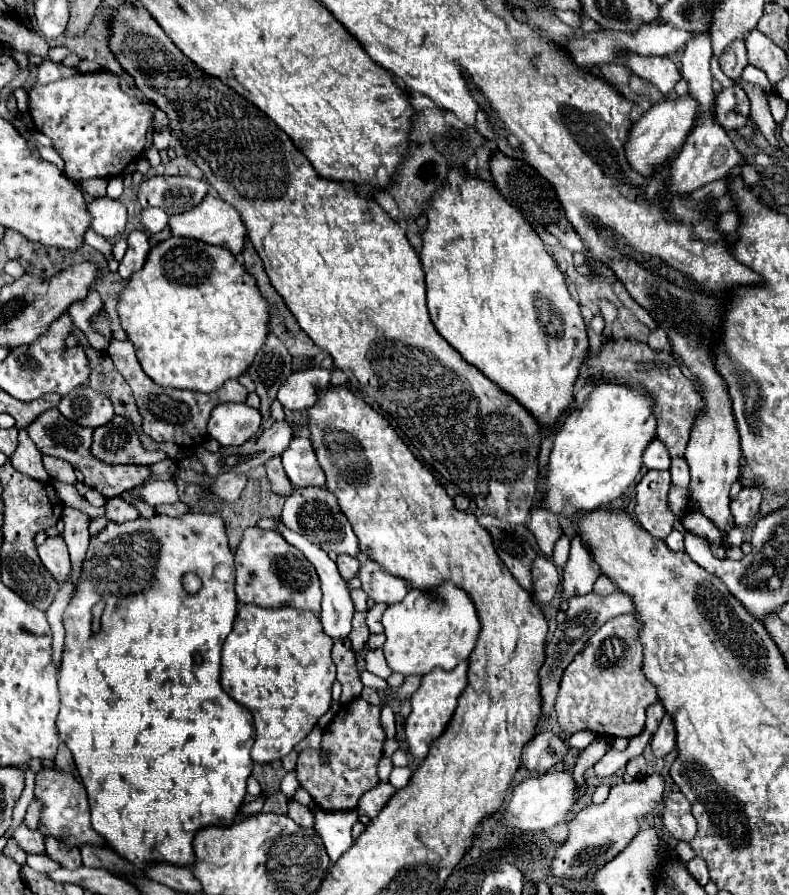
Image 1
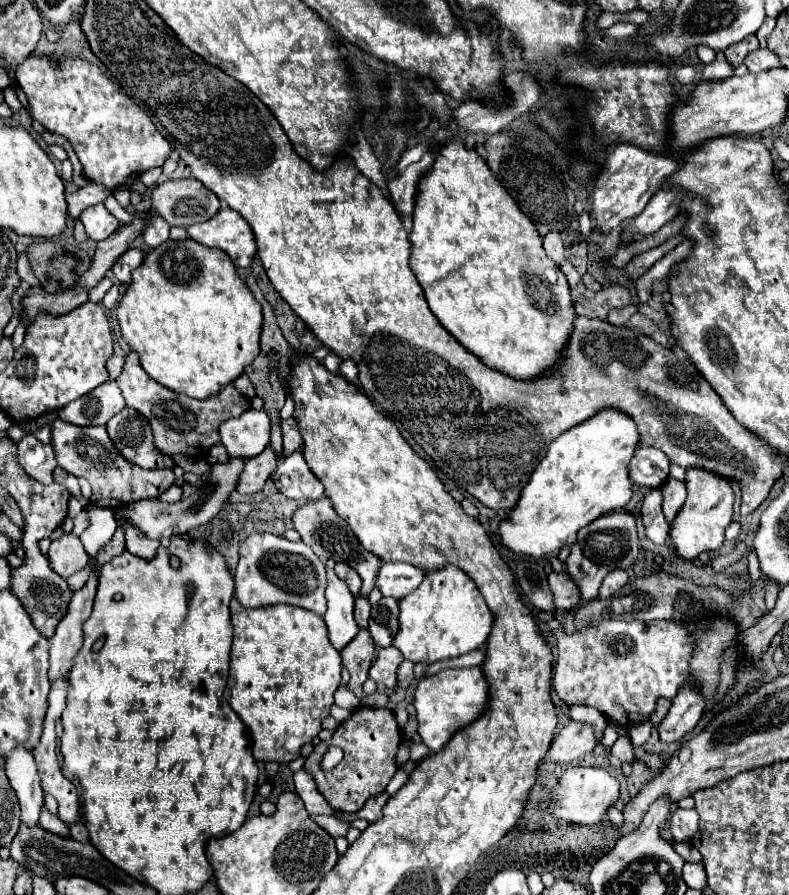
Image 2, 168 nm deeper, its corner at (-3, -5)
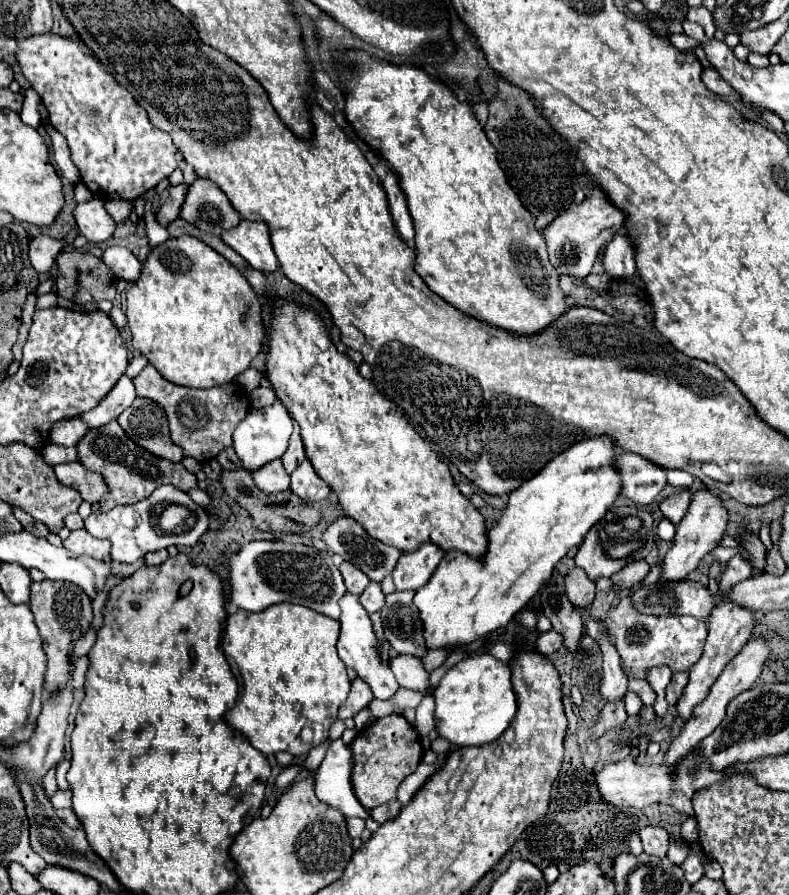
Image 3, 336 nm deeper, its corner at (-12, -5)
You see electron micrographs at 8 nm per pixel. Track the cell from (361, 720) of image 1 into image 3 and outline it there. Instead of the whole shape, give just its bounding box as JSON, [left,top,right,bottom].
[350,714,422,810]

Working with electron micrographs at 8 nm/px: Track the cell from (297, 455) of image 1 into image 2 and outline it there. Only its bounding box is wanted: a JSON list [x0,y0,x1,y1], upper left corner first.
[273,452,325,500]

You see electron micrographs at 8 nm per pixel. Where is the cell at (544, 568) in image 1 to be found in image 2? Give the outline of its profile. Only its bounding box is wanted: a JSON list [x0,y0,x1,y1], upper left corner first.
[549,568,581,612]

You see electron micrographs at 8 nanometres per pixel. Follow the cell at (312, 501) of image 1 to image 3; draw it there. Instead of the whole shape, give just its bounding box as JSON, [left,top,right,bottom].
[322,516,400,582]

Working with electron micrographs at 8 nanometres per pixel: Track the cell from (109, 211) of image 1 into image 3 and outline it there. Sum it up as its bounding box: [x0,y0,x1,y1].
[74,198,118,242]

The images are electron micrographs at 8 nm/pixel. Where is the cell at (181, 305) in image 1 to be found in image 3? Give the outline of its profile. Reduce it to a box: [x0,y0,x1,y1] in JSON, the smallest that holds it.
[126,236,264,390]

